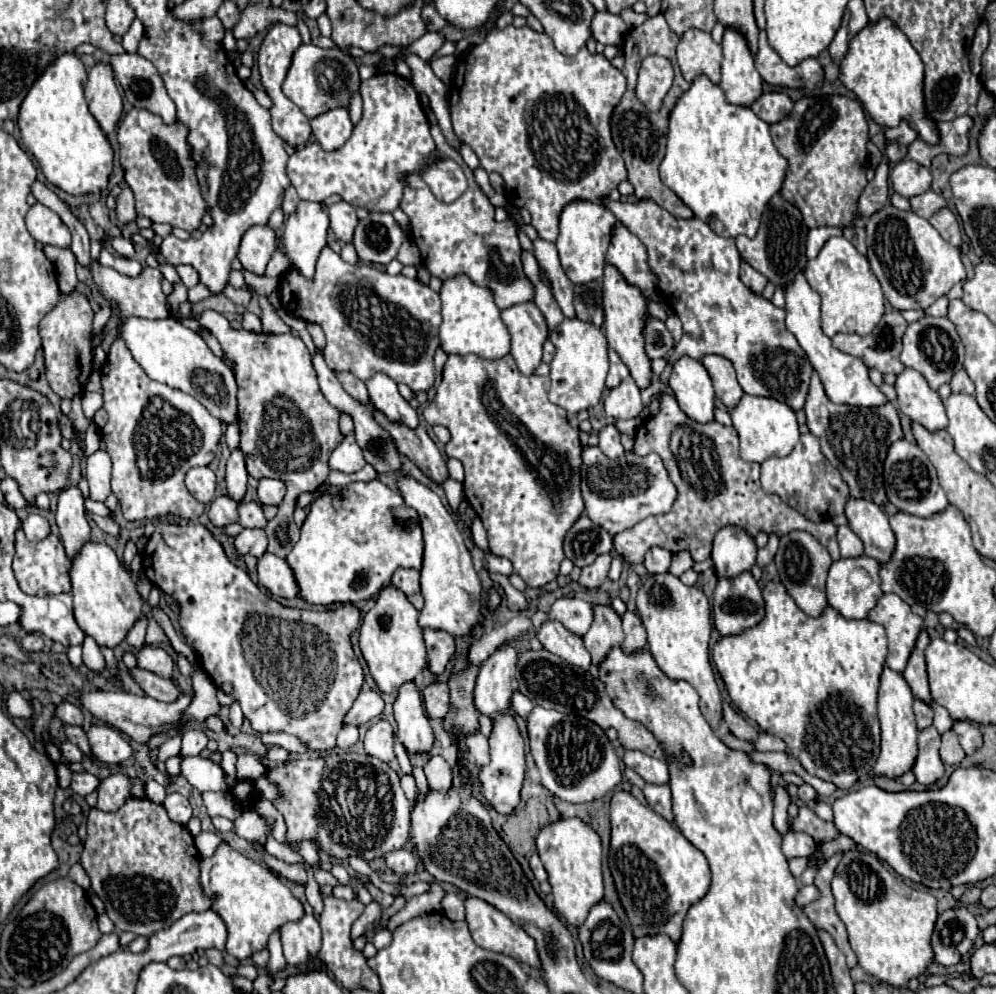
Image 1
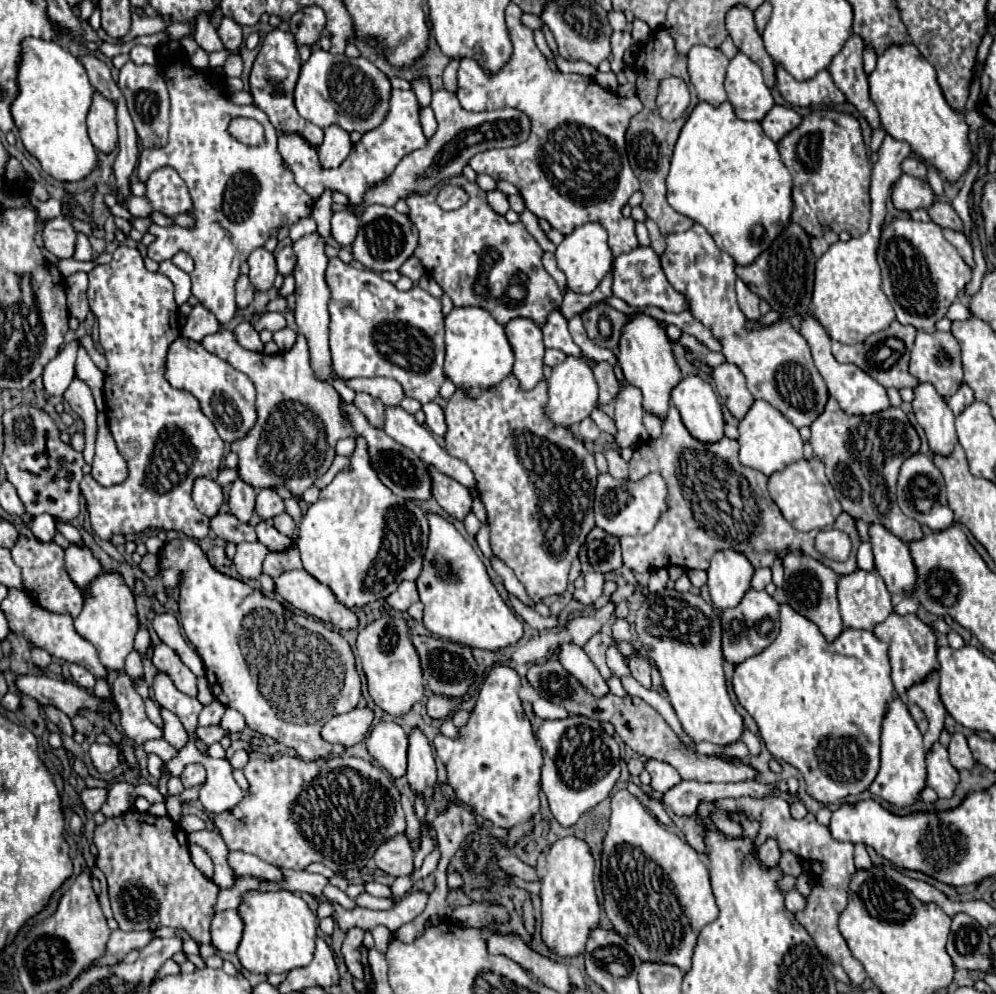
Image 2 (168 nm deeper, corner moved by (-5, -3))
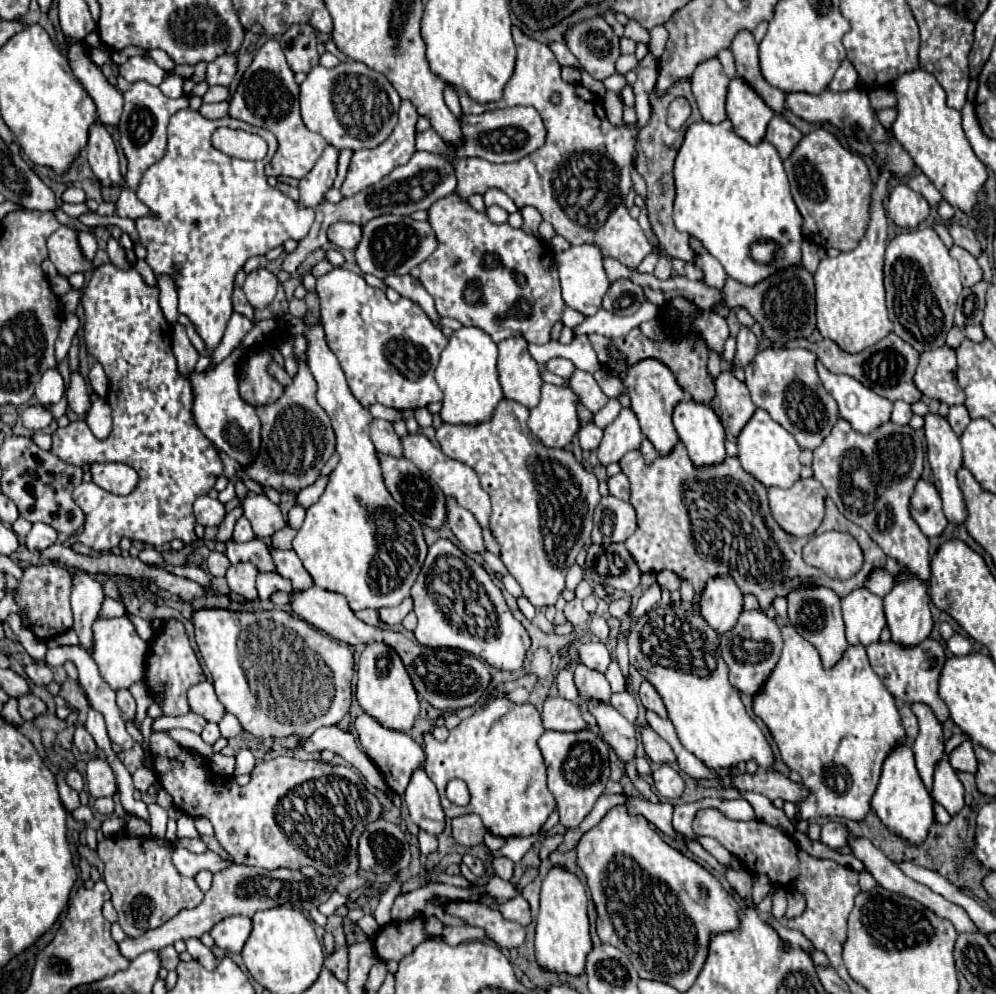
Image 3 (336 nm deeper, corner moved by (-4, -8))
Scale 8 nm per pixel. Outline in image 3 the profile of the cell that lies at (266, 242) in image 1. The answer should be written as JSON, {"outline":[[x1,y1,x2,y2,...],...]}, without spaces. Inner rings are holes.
{"outline":[[256,269,256,271,248,273,246,283,242,287,242,291,246,293,246,299,256,309,270,305,276,295,276,289,278,289,278,281,276,281,274,273,270,273,268,269]]}

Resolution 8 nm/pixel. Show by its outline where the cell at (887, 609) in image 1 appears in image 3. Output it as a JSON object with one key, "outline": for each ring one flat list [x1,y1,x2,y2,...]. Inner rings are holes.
{"outline":[[890,639,888,643,882,643,882,641,870,643,866,647,866,651,868,651,868,659,870,659,874,673,884,681,884,685,896,699,906,701,906,703,916,703,916,701,928,703,928,705,932,705,932,709,936,709,936,715,940,721,948,719,946,703,942,703,942,699,938,695,938,677,940,677,942,665,946,661,944,647,938,641,924,639,922,643,918,643,914,647,902,647,900,643,894,643]]}

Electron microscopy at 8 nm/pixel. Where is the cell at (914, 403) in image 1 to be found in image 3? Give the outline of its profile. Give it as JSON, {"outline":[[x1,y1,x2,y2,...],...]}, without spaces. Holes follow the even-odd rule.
{"outline":[[932,411,924,415,924,433,926,433,926,441,928,441,928,461,930,461,930,467,934,473,934,485,944,501,944,515,952,523,962,523,966,519,966,509,964,509,962,493,956,483,956,471,962,467,960,439,958,439,958,435,954,435,946,417,942,417,940,413,932,413]]}

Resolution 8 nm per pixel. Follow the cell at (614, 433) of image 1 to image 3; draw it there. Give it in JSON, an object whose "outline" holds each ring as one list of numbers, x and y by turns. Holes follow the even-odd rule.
{"outline":[[624,473,612,475,608,479,608,487,610,487,610,495,614,495,618,499,624,499,624,501,630,499,630,481,628,481,628,477]]}

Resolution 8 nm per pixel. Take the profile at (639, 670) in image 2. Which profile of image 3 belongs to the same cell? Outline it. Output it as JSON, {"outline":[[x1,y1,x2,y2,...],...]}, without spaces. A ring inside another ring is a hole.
{"outline":[[642,681,640,689,638,689,638,697,640,697,640,701,642,701,642,705,644,705,646,709,656,711,660,717,668,717,668,715,666,715,666,707,664,707,664,703,662,703,662,697,658,695,658,691,654,691,654,685,652,685,652,683]]}

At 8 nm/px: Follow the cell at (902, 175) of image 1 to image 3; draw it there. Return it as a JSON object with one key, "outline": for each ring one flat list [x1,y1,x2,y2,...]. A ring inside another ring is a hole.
{"outline":[[900,183,892,189,888,201,890,219,906,229,918,227,930,213,930,205,922,195,912,191,906,183]]}

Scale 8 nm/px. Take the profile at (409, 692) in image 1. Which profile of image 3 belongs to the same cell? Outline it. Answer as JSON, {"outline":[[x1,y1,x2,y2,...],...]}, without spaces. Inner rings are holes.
{"outline":[[418,767,412,773,412,779,404,793,404,801,408,805,412,821,420,829,426,829,432,835,438,835,444,829,444,811,440,805,440,795,432,779,426,775,424,767]]}

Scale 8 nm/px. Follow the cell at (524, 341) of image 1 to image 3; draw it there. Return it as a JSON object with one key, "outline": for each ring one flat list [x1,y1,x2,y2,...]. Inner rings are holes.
{"outline":[[510,337,498,343,498,373,504,397,514,399,528,409,540,401,540,367,528,351,526,339]]}

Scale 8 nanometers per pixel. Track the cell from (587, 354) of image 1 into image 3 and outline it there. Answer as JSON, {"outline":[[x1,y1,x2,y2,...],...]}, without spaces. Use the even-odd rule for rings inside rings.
{"outline":[[542,385,542,399,530,411,528,427,546,447,568,447,578,433,580,399,570,385]]}

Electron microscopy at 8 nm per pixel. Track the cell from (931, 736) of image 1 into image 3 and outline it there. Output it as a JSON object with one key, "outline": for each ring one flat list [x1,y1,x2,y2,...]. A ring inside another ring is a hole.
{"outline":[[946,757,940,759,938,767,934,769,932,799,940,803,950,815,956,815,964,807,964,787]]}

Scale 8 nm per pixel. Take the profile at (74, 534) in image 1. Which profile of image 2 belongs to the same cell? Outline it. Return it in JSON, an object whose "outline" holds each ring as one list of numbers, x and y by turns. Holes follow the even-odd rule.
{"outline":[[71,544,65,550,65,568,73,584,81,590,81,594,89,594,89,586,103,574,103,568,99,560,93,556,89,548,79,548]]}

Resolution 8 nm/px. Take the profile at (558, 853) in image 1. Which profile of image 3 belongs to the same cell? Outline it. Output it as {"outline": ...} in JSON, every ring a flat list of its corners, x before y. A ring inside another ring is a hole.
{"outline":[[554,865,542,883,534,943,536,959,544,969,562,971,570,975,580,975,584,971,586,955,592,949,588,923,588,897,584,883,564,865]]}

